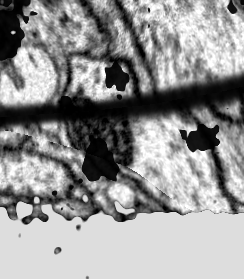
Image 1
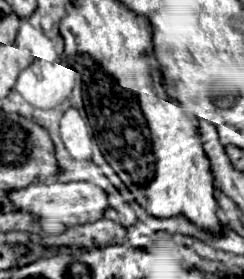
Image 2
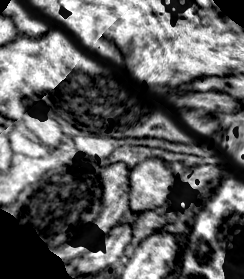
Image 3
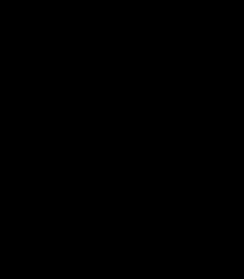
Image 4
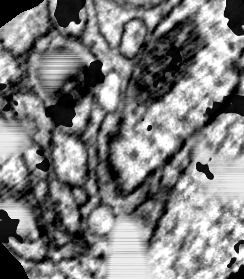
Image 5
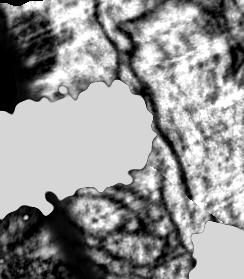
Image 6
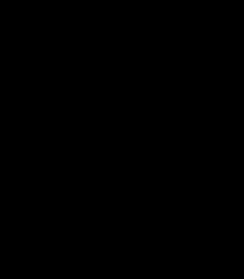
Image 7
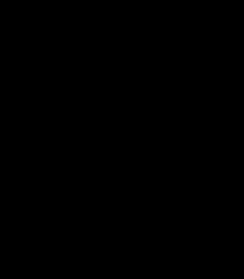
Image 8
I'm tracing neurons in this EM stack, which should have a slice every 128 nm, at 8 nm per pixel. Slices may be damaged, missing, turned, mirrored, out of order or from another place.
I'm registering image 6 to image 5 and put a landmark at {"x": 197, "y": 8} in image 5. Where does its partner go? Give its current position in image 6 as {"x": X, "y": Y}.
{"x": 19, "y": 10}

